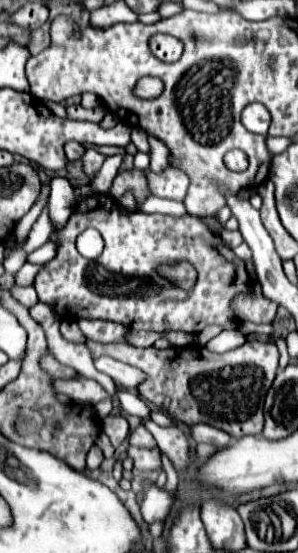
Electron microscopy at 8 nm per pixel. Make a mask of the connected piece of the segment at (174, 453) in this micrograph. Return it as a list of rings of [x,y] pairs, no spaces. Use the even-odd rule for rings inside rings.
[[[140,420],[140,424],[156,438],[160,450],[166,452],[166,456],[174,462],[176,468],[182,468],[188,464],[188,452],[190,452],[190,446],[188,446],[188,438],[176,428],[176,426],[158,426],[154,424],[152,420]]]

